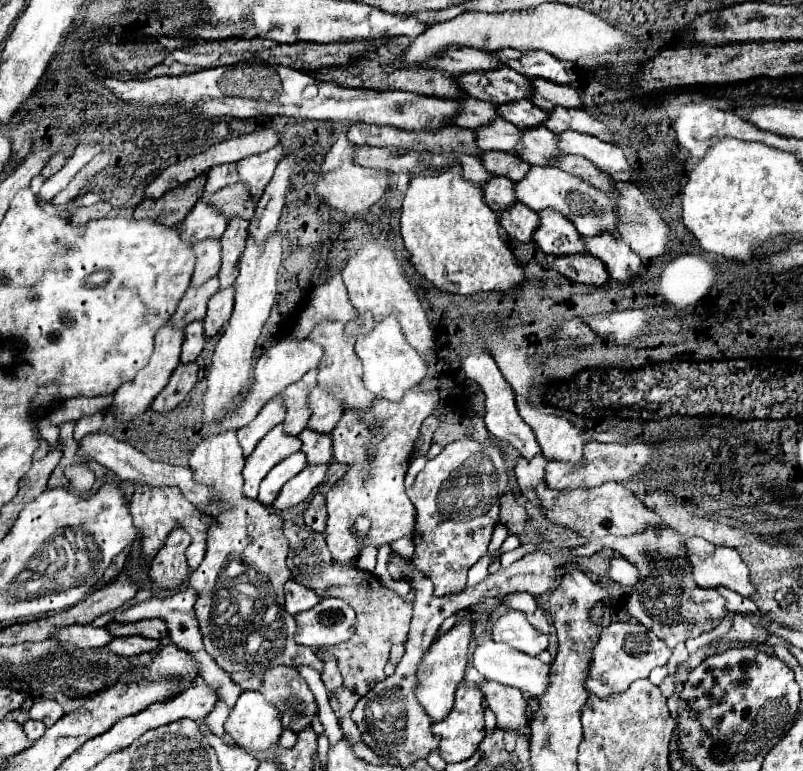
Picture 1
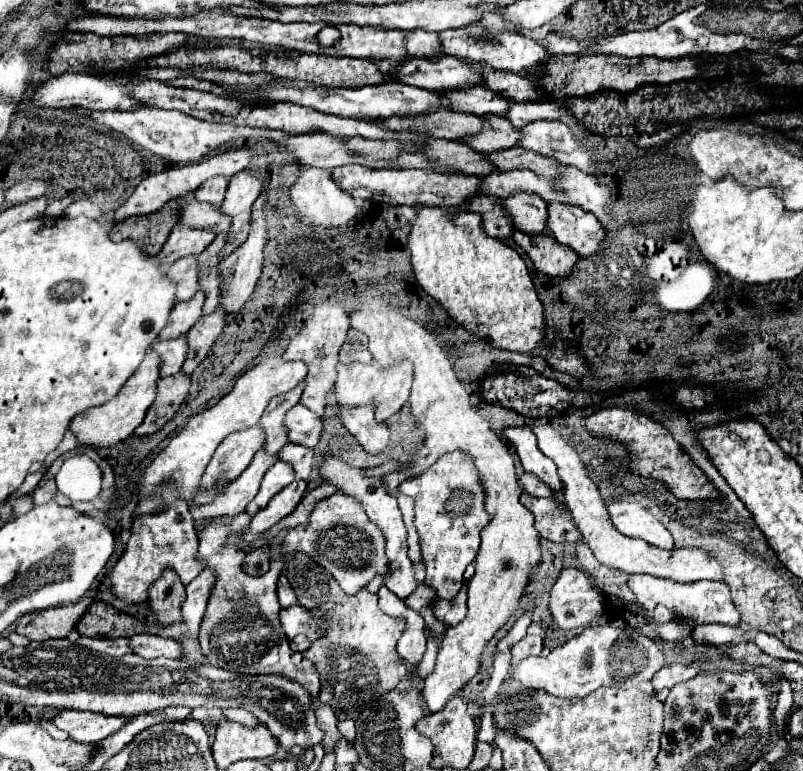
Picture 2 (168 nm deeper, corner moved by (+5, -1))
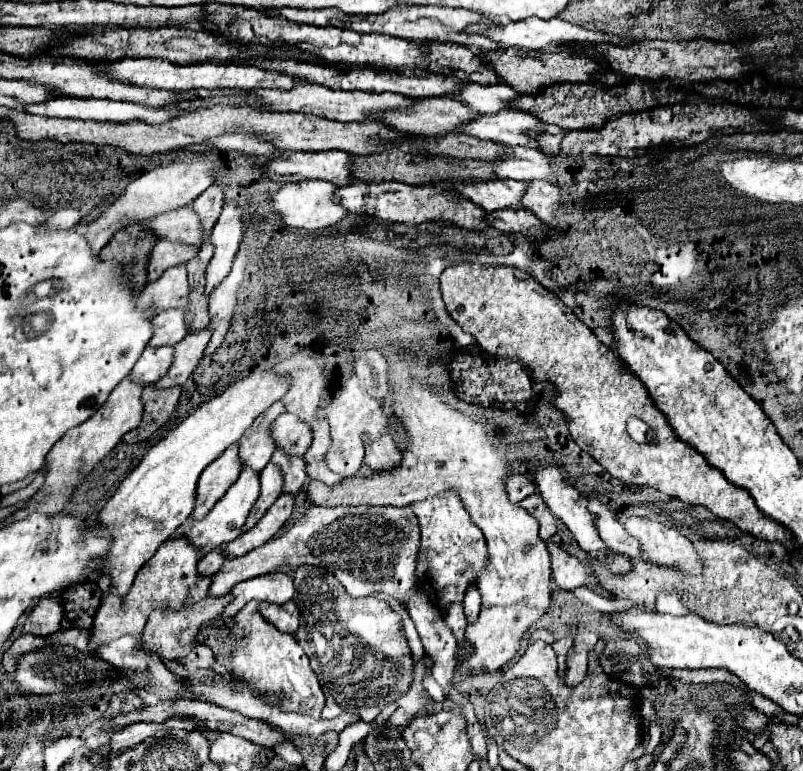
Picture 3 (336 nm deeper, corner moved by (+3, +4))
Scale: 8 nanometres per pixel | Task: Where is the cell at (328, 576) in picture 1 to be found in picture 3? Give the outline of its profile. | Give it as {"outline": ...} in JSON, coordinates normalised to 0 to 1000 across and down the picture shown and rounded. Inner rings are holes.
{"outline":[[[374,734],[366,744],[366,763],[364,778],[374,791],[369,830],[386,853],[386,864],[406,900],[401,931],[438,923],[453,936],[463,936],[513,885],[516,856],[503,825],[501,802],[478,778],[466,773],[438,776],[416,744],[401,737]]]}

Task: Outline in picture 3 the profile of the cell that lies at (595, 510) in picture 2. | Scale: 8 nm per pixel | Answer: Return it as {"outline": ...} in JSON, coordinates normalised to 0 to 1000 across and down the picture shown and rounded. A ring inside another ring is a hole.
{"outline":[[[732,646],[732,659],[737,667],[745,669],[742,685],[747,690],[747,698],[755,703],[755,708],[760,708],[760,713],[772,716],[787,726],[800,724],[795,700],[785,698],[785,693],[780,693],[777,682],[767,674],[765,664],[760,664],[752,651],[747,651],[745,646]]]}

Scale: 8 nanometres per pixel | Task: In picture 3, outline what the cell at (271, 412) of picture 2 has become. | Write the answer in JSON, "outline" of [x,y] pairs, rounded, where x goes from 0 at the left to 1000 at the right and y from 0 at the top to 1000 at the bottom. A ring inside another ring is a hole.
{"outline":[[[341,521],[329,537],[324,537],[314,553],[304,560],[304,565],[296,571],[296,594],[299,602],[306,607],[314,607],[319,615],[329,610],[329,604],[336,599],[344,578],[336,568],[336,550],[354,534],[351,521]]]}

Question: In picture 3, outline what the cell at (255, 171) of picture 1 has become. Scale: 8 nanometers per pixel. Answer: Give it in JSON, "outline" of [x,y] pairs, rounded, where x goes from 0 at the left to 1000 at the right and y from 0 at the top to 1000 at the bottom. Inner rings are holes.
{"outline":[[[281,265],[264,298],[262,314],[267,316],[267,332],[257,350],[257,376],[254,376],[257,384],[284,358],[289,348],[289,337],[301,314],[299,275],[301,275],[299,270]]]}

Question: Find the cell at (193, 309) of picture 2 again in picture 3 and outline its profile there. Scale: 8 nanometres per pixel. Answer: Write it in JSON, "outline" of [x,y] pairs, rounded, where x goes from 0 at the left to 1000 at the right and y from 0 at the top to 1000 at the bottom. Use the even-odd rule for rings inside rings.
{"outline":[[[204,402],[189,412],[189,438],[184,449],[219,449],[234,431],[229,423],[229,402]]]}

